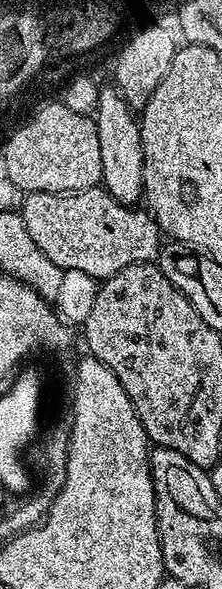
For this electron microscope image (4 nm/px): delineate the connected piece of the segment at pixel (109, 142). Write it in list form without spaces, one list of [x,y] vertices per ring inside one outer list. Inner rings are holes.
[[[101,86],[94,116],[98,129],[98,150],[102,152],[100,183],[114,201],[136,205],[144,199],[144,158],[140,124],[133,108],[115,86]]]

